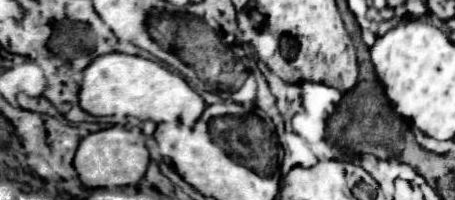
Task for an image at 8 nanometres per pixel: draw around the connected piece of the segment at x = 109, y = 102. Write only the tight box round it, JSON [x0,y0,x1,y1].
[79,52,205,127]

